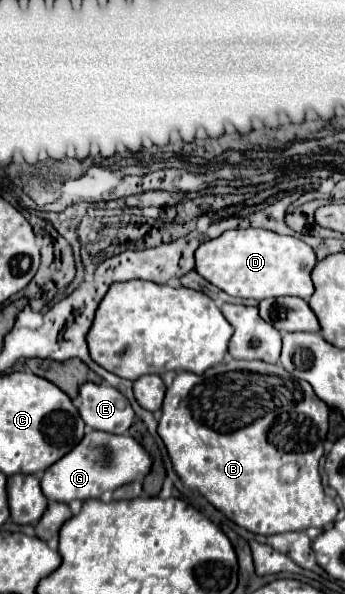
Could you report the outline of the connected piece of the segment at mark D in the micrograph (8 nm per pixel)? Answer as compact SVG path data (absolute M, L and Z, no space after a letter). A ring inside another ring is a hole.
M235 229L225 231L217 239L209 239L195 251L195 271L207 279L211 285L219 287L227 295L241 297L241 299L255 299L263 301L267 297L301 297L309 299L313 293L313 281L311 281L311 269L315 267L317 259L309 245L295 237L279 235L267 229Z

